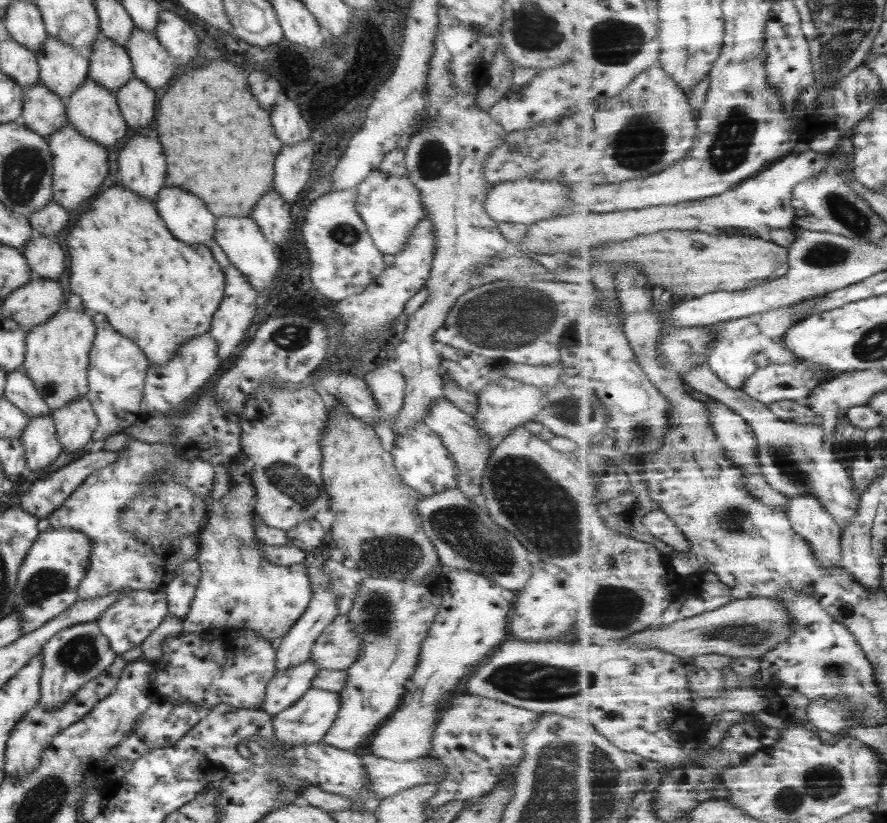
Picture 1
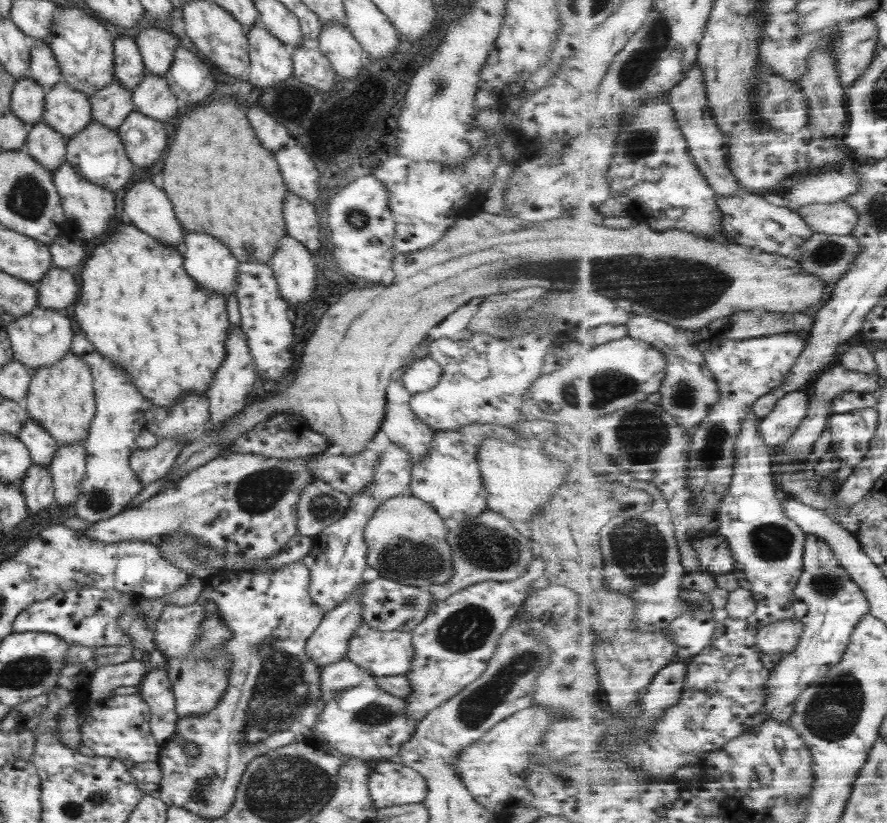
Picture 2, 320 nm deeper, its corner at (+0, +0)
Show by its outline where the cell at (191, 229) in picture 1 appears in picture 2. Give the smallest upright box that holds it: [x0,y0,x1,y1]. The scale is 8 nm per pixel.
[179,231,237,298]

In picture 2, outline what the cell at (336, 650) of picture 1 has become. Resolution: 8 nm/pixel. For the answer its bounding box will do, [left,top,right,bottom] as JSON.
[345,622,414,677]

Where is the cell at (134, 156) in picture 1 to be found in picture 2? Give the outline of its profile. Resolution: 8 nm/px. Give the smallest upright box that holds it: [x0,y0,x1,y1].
[121,178,181,247]

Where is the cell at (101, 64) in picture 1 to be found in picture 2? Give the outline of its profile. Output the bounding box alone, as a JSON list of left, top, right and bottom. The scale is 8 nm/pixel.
[88,78,134,131]

